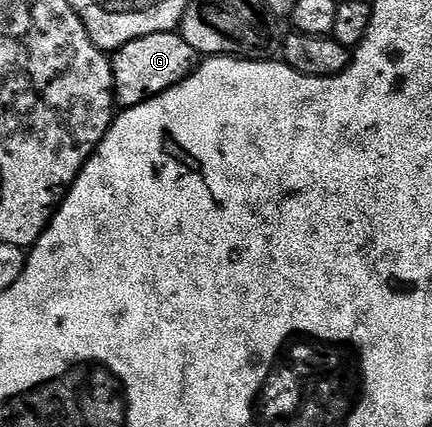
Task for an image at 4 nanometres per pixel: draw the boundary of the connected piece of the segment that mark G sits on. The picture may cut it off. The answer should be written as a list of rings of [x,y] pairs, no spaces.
[[[169,31],[153,33],[149,37],[137,37],[137,41],[129,41],[114,52],[112,59],[115,60],[111,63],[111,91],[115,94],[116,108],[119,109],[136,107],[169,89],[179,86],[181,81],[185,81],[191,76],[197,63],[196,56],[182,44],[176,34]]]

